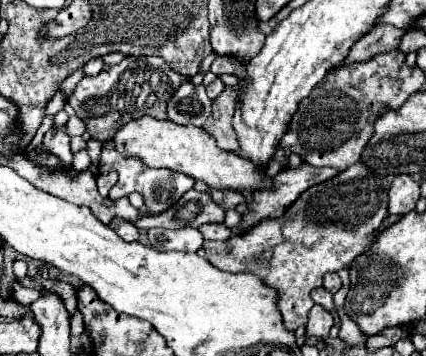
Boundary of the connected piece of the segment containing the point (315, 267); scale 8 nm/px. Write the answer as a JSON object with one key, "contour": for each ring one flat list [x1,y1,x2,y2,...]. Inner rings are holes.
{"contour":[[353,163,333,179,313,185,307,189,281,219,265,219,265,223,255,225,245,235,235,235,227,241,205,241,203,249,207,259,221,271,249,271,261,277,269,287,279,291,279,311,283,313,283,321,287,327,297,329,299,325,307,325,307,313,313,307,311,291,323,287,323,275,333,273,349,265,357,255,365,253,373,243,381,223,389,217,387,211,387,193,391,187,391,179,375,175,365,163]]}

